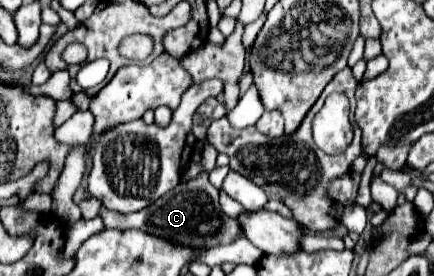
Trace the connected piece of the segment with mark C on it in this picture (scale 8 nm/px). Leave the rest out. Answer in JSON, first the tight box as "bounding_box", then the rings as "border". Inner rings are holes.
{"bounding_box":[99,172,241,250],"border":[[[201,172],[197,178],[191,178],[185,184],[179,184],[161,200],[153,202],[149,208],[143,208],[133,214],[119,214],[111,212],[107,208],[101,208],[99,214],[105,222],[105,228],[141,228],[143,232],[149,232],[153,236],[161,236],[173,244],[181,244],[195,250],[209,250],[215,246],[231,244],[241,236],[241,224],[237,224],[237,218],[229,218],[221,212],[219,206],[219,190],[211,186],[209,174]]]}

